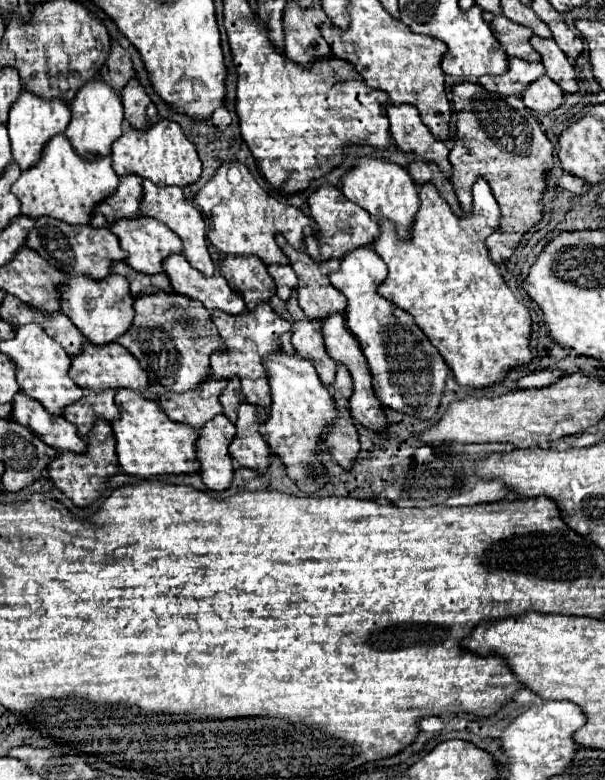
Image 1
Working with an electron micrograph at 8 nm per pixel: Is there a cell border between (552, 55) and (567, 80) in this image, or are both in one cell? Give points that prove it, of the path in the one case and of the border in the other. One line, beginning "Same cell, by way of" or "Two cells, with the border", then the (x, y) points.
Same cell, by way of (566, 65)

